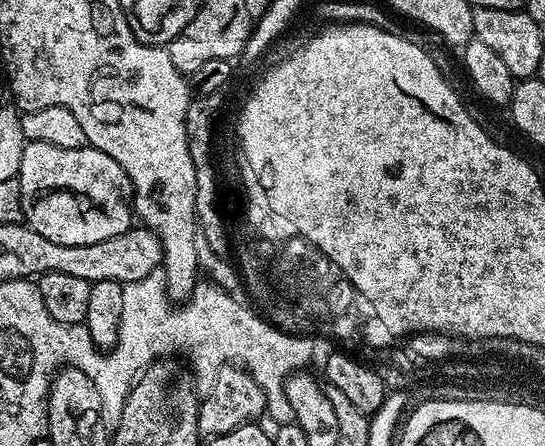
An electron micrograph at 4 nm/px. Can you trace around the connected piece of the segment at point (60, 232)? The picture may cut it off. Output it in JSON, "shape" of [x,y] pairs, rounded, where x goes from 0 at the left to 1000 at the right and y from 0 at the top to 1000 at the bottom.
{"shape":[[[46,318],[33,397],[44,498],[99,547],[180,547],[244,504],[242,406],[217,359],[165,325],[105,332],[101,323]]]}

